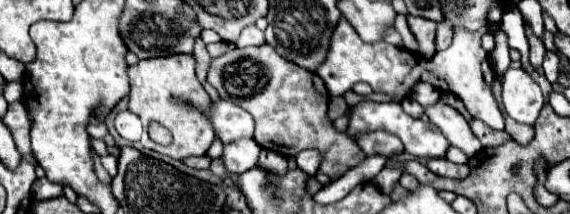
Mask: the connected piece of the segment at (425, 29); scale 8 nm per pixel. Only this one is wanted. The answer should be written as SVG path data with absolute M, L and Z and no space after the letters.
M408 16L408 26L420 44L418 54L422 54L422 58L432 58L436 54L436 50L434 50L436 22L430 22L430 20L424 20L418 16Z

